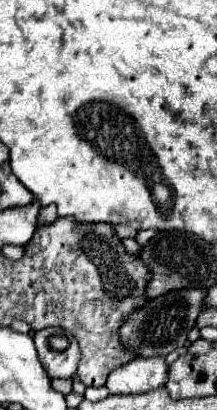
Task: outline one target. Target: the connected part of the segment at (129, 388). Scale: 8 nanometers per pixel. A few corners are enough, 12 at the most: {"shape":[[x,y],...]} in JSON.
{"shape":[[163,356],[135,358],[109,374],[111,394],[165,386]]}

